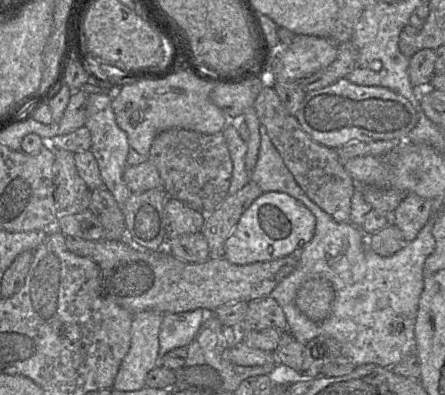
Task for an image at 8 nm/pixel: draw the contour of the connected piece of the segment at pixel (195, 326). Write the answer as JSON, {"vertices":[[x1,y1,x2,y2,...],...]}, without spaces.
{"vertices":[[203,309,163,314,159,331,159,363,169,351,189,345,206,318,206,314,208,312]]}

